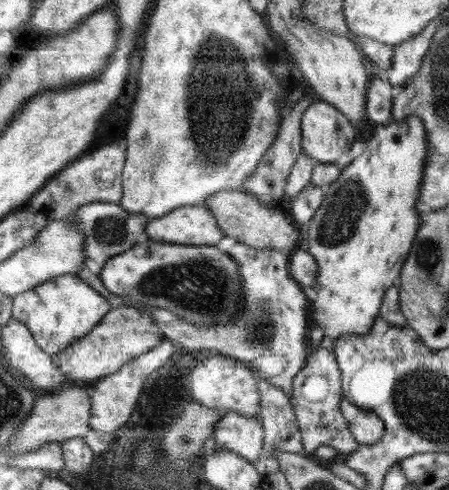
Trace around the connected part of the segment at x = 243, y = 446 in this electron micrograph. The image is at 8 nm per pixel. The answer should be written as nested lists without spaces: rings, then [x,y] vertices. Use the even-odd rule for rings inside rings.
[[[227,411],[214,428],[214,437],[206,451],[230,449],[254,463],[262,453],[264,429],[258,419]]]

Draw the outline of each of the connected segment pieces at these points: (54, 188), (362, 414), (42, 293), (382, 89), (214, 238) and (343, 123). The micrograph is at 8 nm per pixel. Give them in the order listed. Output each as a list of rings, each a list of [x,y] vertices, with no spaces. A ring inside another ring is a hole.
[[[102,146],[94,150],[90,158],[88,154],[84,154],[82,158],[66,165],[36,192],[28,202],[28,209],[44,215],[47,219],[58,220],[75,213],[80,206],[95,201],[119,204],[123,194],[122,176],[120,176],[122,166],[124,166],[124,152],[116,146]]]
[[[343,397],[341,412],[348,422],[351,436],[358,445],[374,445],[385,436],[386,425],[374,411],[362,409]]]
[[[65,274],[14,296],[12,315],[30,329],[40,349],[54,357],[70,343],[88,334],[110,310],[109,302],[97,290],[86,284],[77,274]]]
[[[383,76],[369,82],[366,91],[365,116],[377,124],[386,124],[392,118],[392,85]]]
[[[206,205],[176,208],[162,218],[149,219],[145,232],[150,240],[183,245],[212,245],[225,238]]]
[[[314,100],[302,112],[300,128],[302,133],[302,153],[308,155],[318,163],[334,164],[344,154],[350,152],[350,146],[358,138],[356,127],[350,123],[350,119],[347,119],[336,107],[324,101]]]

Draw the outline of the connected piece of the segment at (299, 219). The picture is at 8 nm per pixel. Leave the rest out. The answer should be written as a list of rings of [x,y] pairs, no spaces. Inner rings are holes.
[[[308,183],[307,186],[289,202],[288,215],[298,227],[305,225],[316,214],[322,205],[325,196],[325,188]]]

